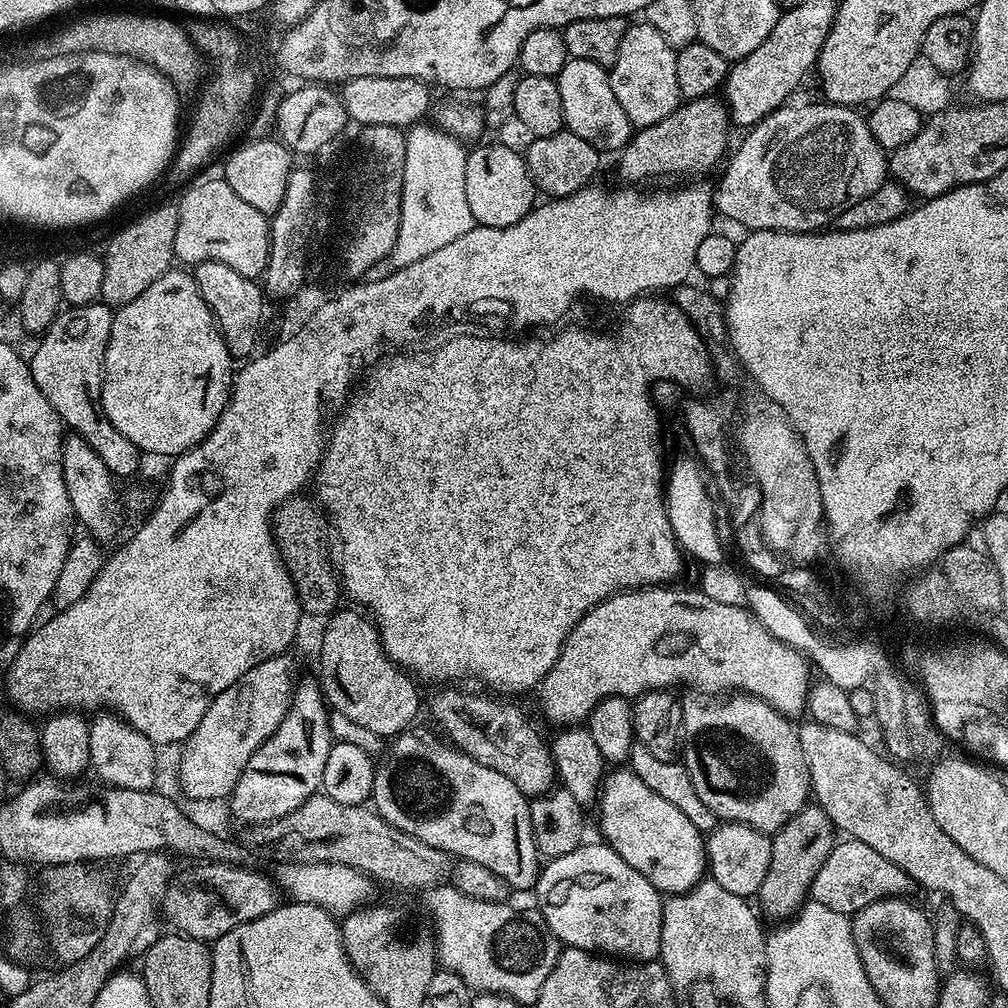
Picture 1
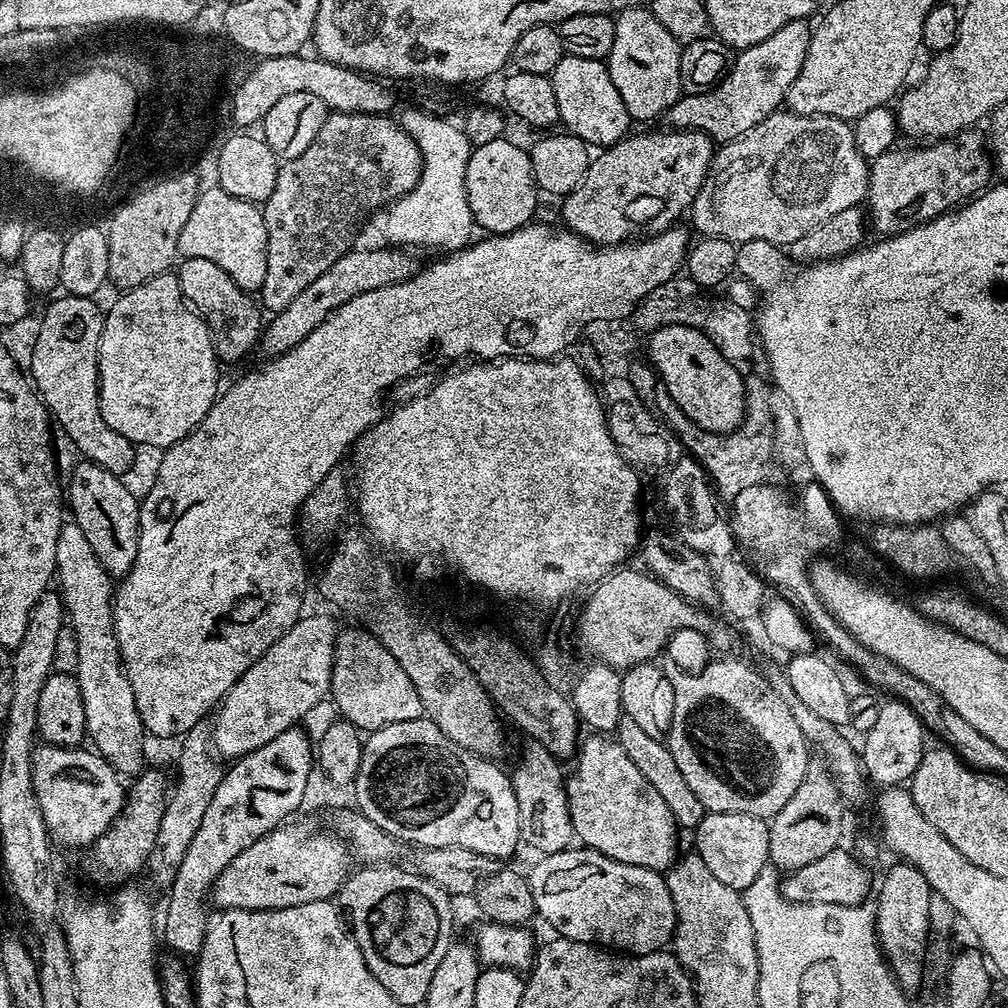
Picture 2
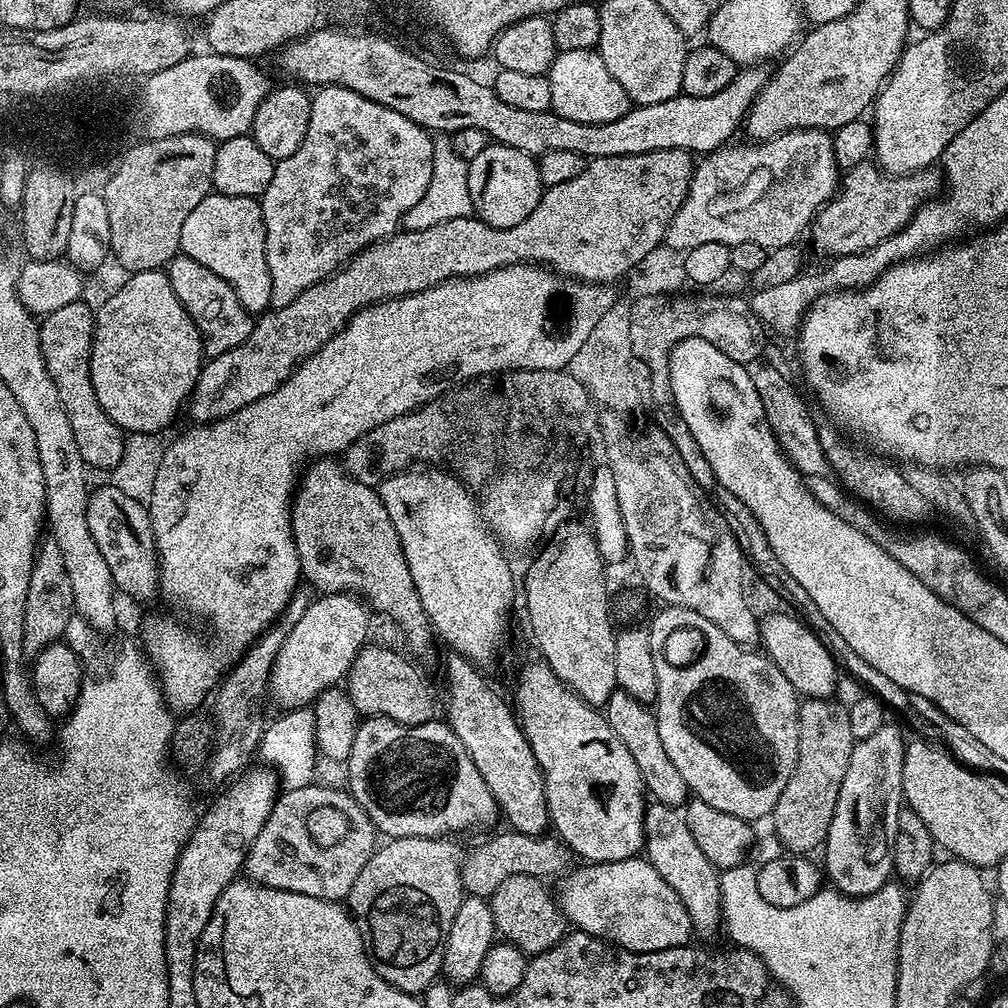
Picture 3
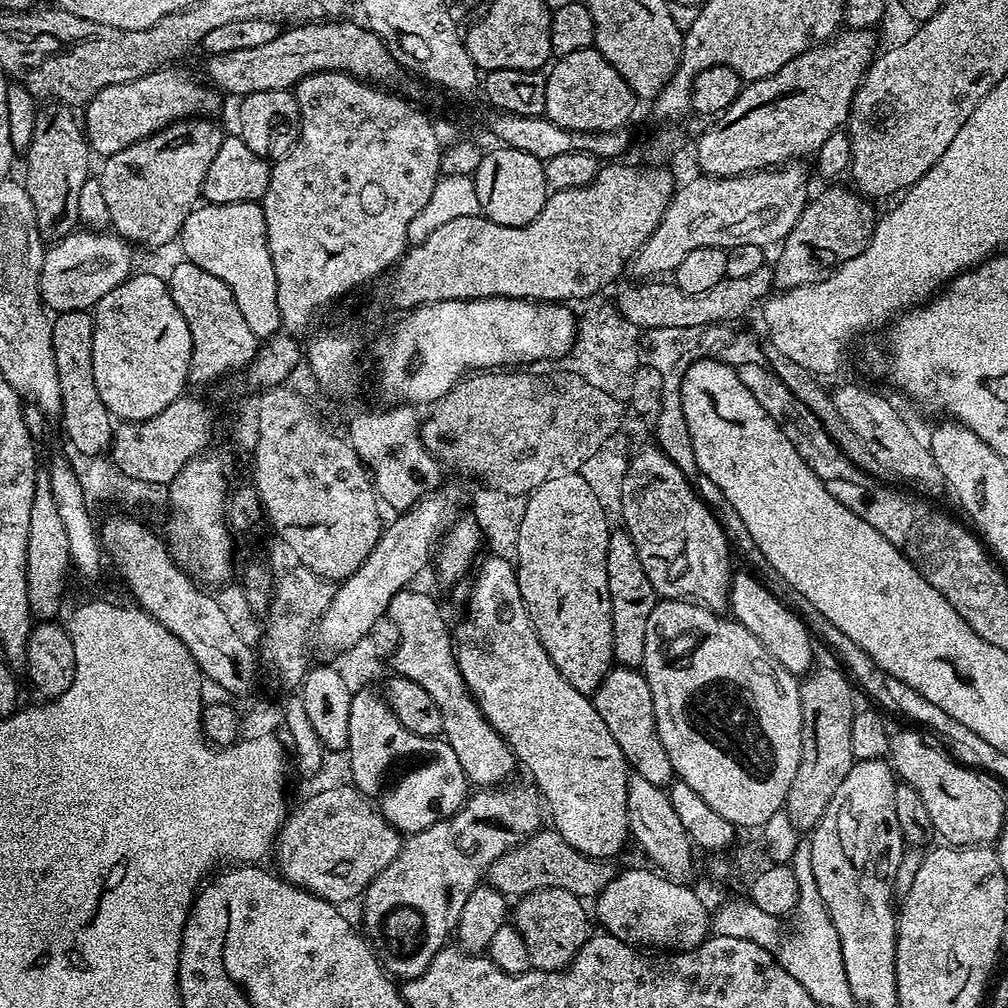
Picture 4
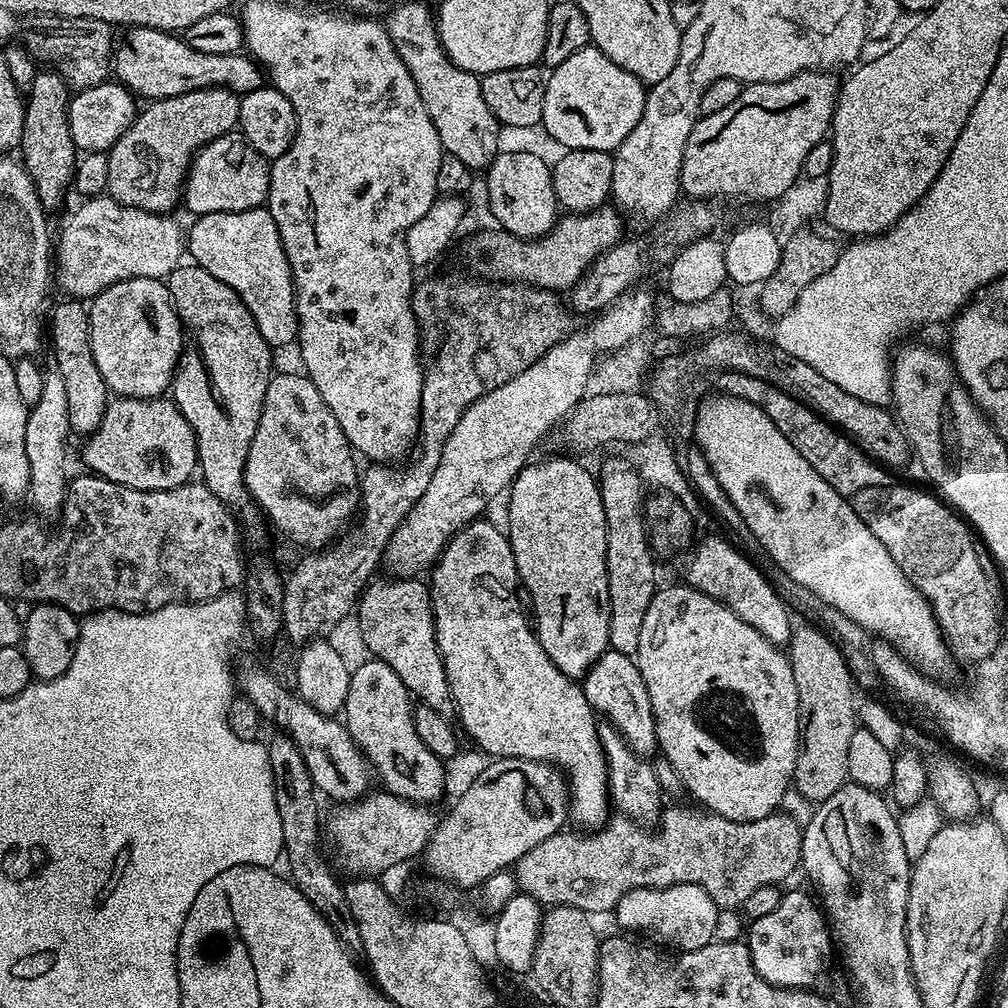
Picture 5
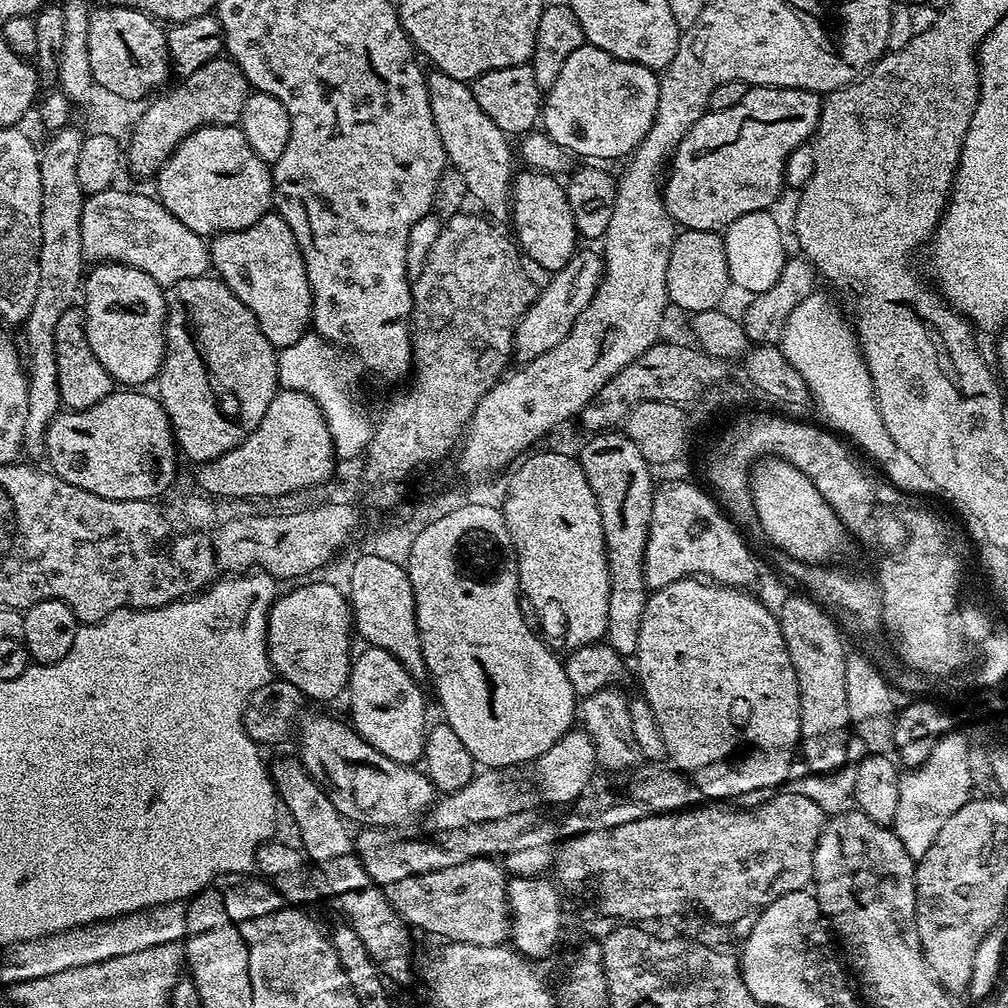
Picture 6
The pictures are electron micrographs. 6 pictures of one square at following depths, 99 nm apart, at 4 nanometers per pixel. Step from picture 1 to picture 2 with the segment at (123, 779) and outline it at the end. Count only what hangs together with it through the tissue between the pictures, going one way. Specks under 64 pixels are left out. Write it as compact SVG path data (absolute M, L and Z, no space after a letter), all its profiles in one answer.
M73 522L64 523L58 534L55 579L58 584L60 580L58 591L60 599L64 601L70 632L72 628L76 635L74 675L82 690L82 702L88 723L87 735L96 743L93 744L95 751L99 752L117 773L136 776L144 768L143 740L146 733L116 641L112 617L114 580L98 560L98 555L94 554L94 549L82 534L82 530Z

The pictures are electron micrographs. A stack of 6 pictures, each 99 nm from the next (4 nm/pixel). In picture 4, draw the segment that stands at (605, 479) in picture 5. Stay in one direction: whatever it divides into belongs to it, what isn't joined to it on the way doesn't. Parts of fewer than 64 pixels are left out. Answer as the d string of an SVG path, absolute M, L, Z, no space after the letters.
M625 530L609 531L606 578L610 586L612 611L612 659L621 668L639 669L646 654L646 618L654 610L658 595L642 570L631 536Z

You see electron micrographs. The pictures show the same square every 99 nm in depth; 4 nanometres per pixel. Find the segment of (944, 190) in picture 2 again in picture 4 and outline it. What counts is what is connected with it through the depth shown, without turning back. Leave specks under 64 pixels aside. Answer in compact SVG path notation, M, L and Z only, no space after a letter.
M828 186L825 192L820 192L809 199L808 205L802 210L798 222L794 222L794 230L779 245L780 257L774 263L774 284L777 289L787 290L800 288L804 284L822 282L831 274L832 269L844 264L850 258L862 254L866 250L868 239L872 237L872 231L876 228L878 212L871 208L869 201L861 196L859 191L848 188L836 188L840 186Z

